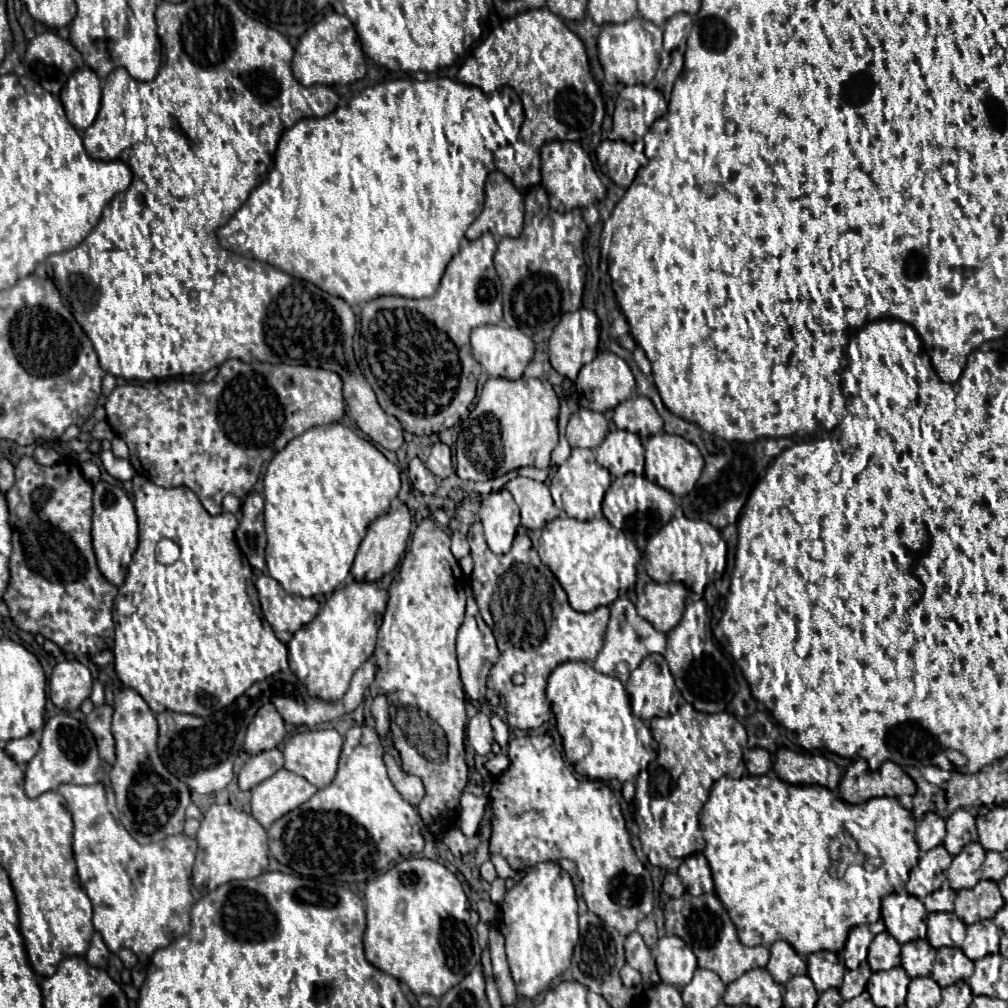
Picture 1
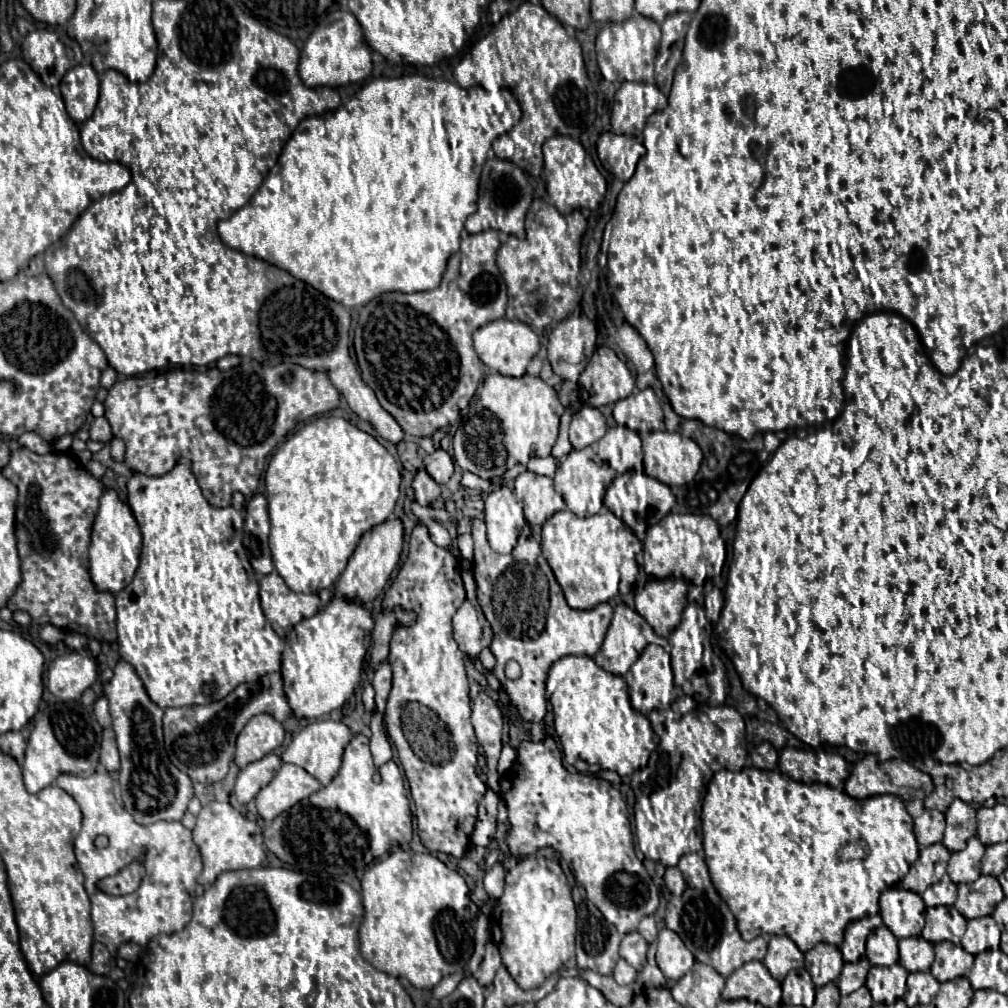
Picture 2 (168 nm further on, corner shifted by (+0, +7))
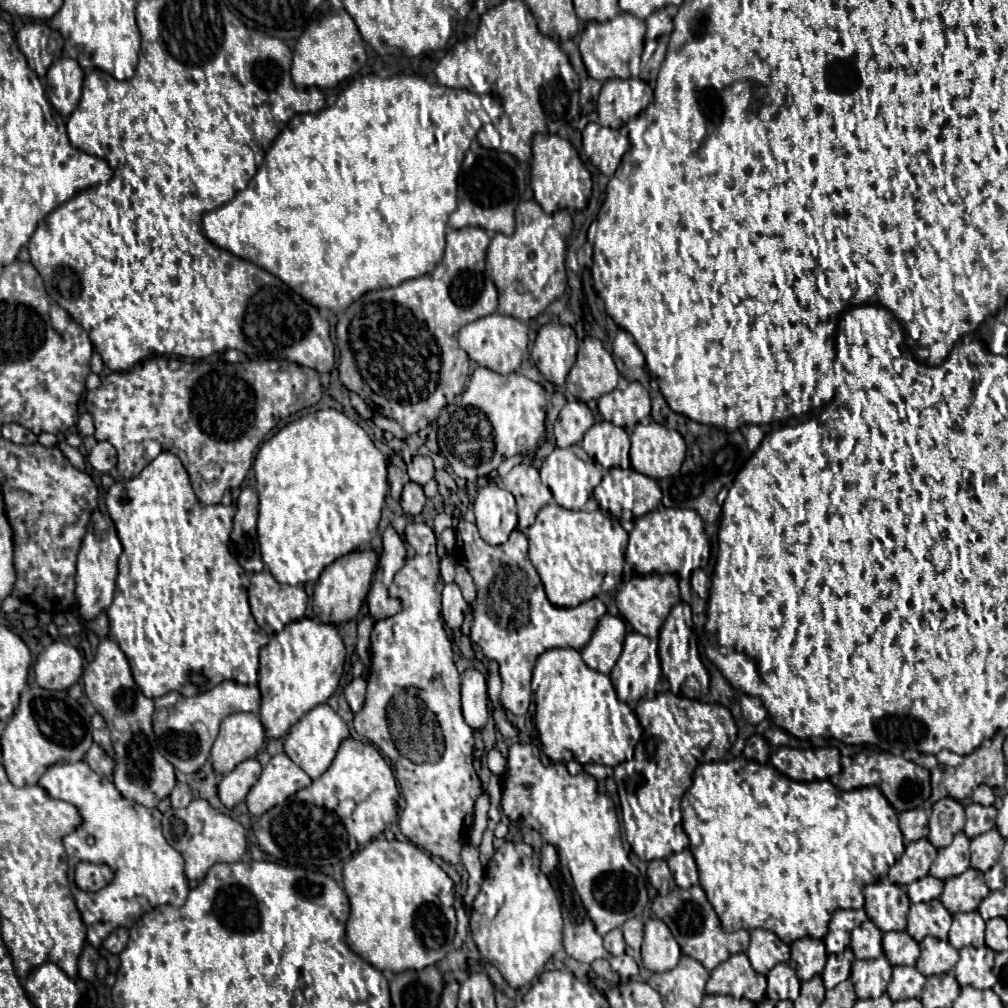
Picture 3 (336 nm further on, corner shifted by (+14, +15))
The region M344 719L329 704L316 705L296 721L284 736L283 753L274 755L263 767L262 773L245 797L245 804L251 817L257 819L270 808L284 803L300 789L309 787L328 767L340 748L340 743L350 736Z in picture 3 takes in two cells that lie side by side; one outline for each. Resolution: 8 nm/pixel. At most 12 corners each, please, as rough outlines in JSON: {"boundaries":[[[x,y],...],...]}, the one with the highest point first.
{"boundaries":[[[329,704],[284,736],[283,753],[318,779],[350,736]],[[274,755],[245,797],[257,819],[313,779]]]}

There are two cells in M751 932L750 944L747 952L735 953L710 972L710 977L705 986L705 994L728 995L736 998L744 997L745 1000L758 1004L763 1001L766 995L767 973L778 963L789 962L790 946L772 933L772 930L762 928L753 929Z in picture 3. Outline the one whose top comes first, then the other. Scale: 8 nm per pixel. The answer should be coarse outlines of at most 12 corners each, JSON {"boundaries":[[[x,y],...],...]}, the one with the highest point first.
{"boundaries":[[[753,929],[747,950],[756,973],[789,962],[790,946],[772,930]],[[747,952],[735,953],[710,972],[705,994],[758,1004],[766,977]]]}

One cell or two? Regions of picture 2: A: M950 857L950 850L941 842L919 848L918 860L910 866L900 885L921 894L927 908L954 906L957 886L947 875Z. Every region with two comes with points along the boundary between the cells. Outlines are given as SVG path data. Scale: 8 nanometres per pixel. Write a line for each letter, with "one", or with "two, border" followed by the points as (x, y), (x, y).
A: two, border (946, 874), (927, 887), (921, 894)

